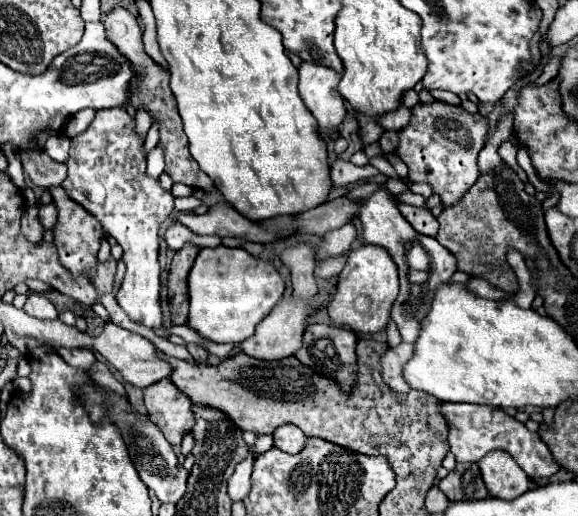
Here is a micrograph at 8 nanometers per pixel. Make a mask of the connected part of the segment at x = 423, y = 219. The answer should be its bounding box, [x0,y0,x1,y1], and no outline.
[398,200,438,236]

